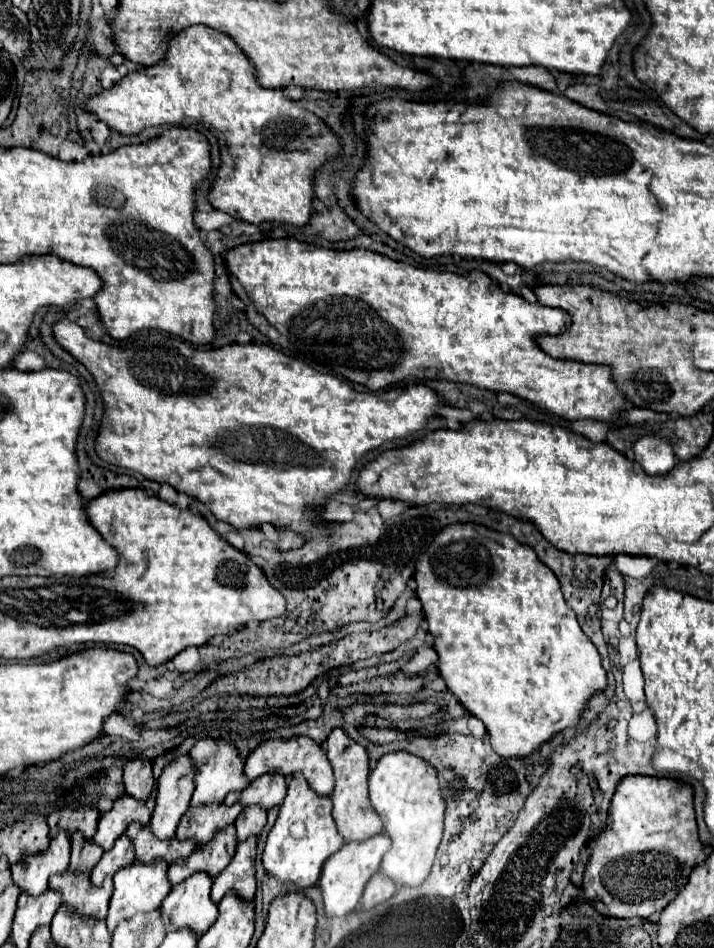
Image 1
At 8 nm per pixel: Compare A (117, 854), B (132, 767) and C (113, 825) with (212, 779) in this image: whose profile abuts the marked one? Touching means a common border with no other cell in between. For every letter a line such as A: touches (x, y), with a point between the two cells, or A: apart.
A: apart
B: apart
C: apart

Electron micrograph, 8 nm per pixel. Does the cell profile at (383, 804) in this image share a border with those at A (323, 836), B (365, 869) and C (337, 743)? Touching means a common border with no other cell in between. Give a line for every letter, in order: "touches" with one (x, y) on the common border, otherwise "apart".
A: apart
B: touches (388, 848)
C: touches (370, 802)

